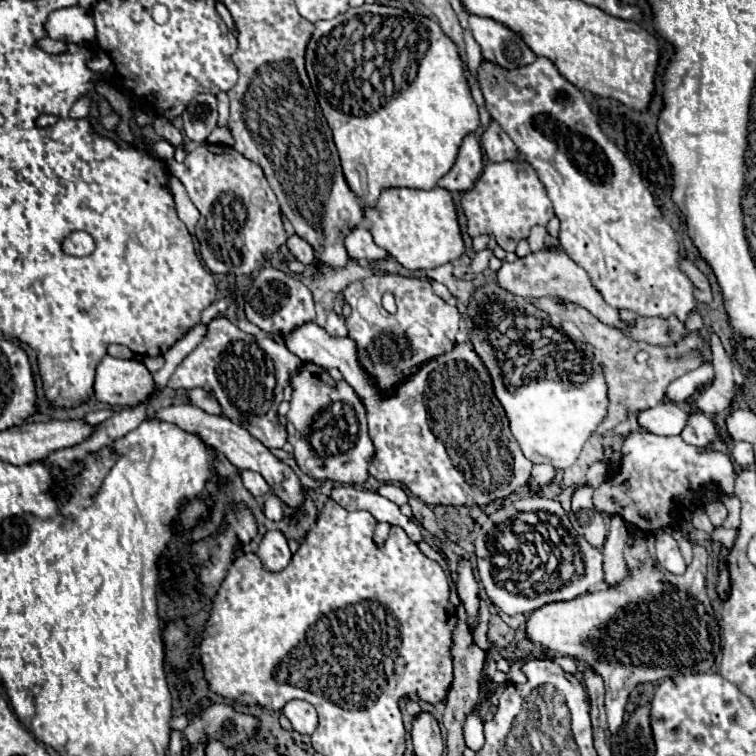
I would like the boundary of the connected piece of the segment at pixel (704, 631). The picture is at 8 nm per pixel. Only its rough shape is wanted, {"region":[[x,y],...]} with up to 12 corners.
{"region":[[630,531],[618,585],[542,605],[526,637],[636,685],[716,663],[706,549],[684,575]]}

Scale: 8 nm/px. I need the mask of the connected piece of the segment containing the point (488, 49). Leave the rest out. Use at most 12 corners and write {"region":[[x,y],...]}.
{"region":[[470,15],[486,61],[504,69],[536,55],[520,35],[492,19]]}

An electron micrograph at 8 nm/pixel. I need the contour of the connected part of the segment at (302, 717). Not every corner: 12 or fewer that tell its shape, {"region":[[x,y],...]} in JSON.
{"region":[[302,699],[284,705],[294,731],[312,735],[316,709]]}

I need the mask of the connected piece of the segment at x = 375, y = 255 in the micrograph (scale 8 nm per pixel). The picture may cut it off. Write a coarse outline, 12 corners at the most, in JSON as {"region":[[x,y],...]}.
{"region":[[364,225],[354,227],[346,239],[352,259],[378,261],[388,253],[378,247]]}

